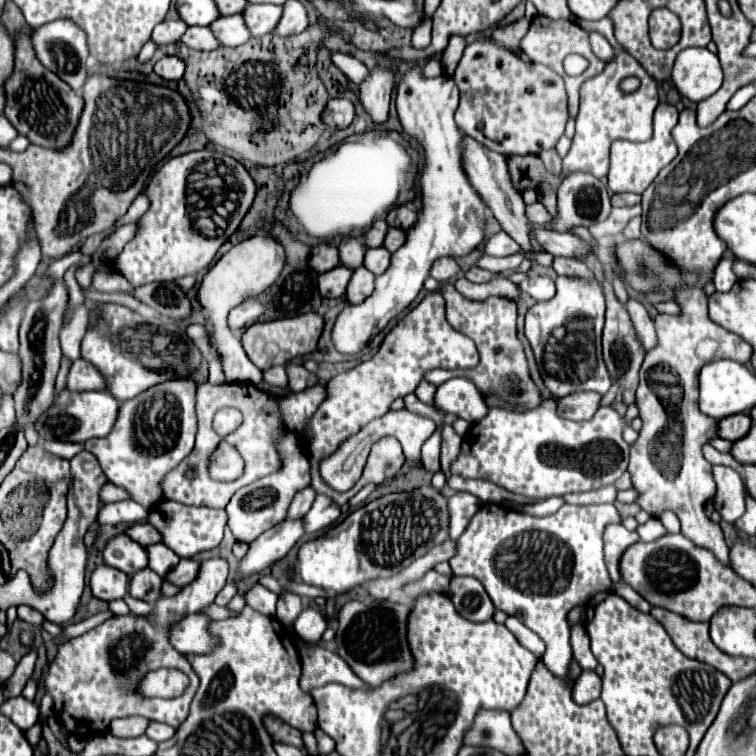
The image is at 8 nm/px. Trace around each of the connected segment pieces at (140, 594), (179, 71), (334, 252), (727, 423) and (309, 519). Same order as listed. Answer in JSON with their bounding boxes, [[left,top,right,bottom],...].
[[130,568,162,604],[154,56,184,80],[310,242,340,272],[718,414,752,442],[304,496,340,536]]

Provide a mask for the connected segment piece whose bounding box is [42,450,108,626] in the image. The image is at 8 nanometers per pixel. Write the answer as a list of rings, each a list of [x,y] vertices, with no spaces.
[[[86,450],[76,454],[70,460],[70,466],[72,466],[72,486],[68,492],[68,518],[48,556],[48,574],[54,578],[54,584],[50,590],[42,592],[42,614],[46,620],[58,626],[64,626],[76,614],[76,608],[84,590],[84,566],[86,566],[86,546],[82,538],[88,526],[96,520],[98,508],[100,508],[98,492],[108,482],[106,476],[102,476],[102,468],[98,468],[96,456]]]

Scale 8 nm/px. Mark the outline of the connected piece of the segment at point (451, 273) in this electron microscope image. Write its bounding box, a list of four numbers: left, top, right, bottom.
[430,258,460,282]

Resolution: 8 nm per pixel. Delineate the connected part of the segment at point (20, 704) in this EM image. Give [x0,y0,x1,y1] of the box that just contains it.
[2,696,38,732]

